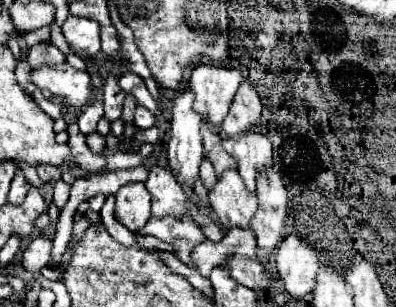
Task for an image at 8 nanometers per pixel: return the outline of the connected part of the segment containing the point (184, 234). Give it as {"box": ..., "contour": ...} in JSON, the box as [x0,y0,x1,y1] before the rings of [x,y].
{"box":[141,217,205,269],"contour":[[[151,217],[149,225],[145,225],[141,231],[141,235],[153,235],[169,245],[173,245],[177,249],[177,257],[191,269],[197,269],[197,265],[193,265],[193,259],[189,257],[189,253],[193,253],[193,247],[197,247],[205,235],[201,233],[201,229],[189,219],[173,219],[173,217],[165,217],[165,219],[157,219]]]}

